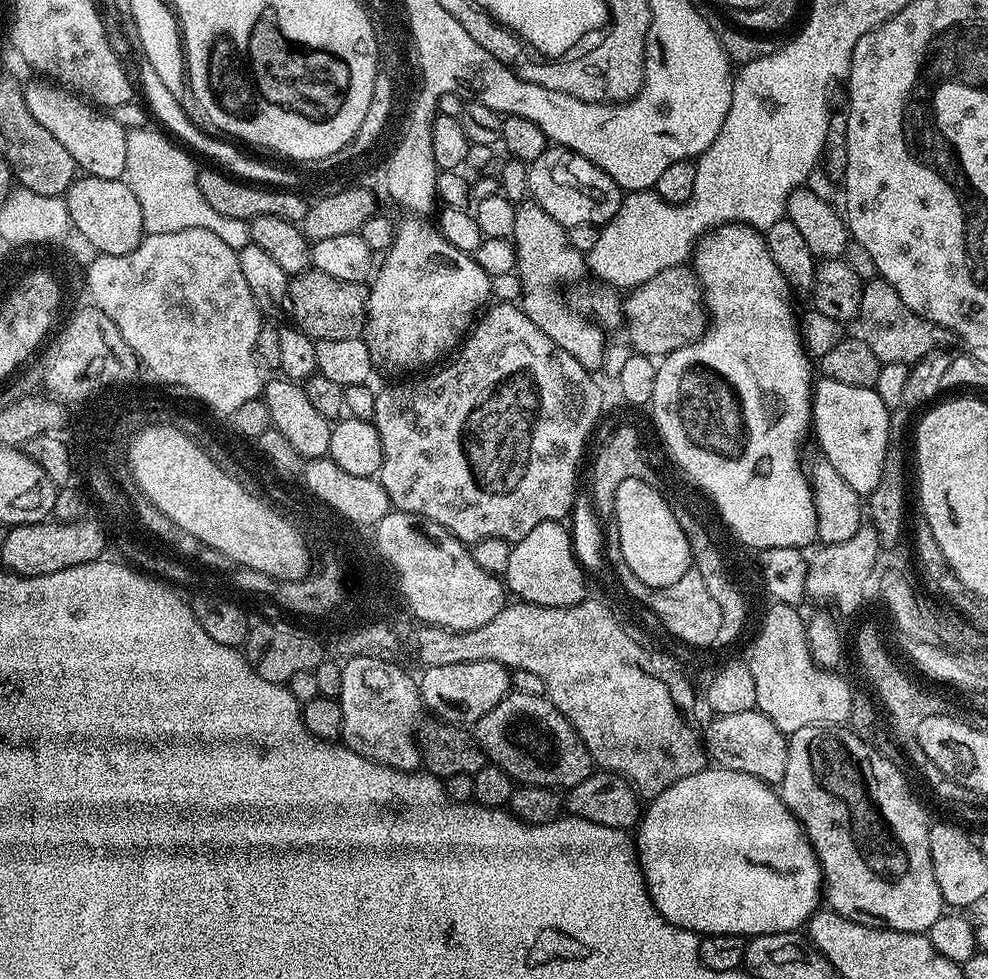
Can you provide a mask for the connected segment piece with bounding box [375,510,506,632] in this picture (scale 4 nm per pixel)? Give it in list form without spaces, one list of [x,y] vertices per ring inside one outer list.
[[[389,510],[378,525],[375,541],[378,546],[382,546],[382,552],[391,557],[396,568],[399,568],[403,577],[404,592],[407,592],[408,600],[411,600],[413,608],[420,616],[451,624],[454,632],[469,632],[478,630],[478,626],[486,626],[486,622],[490,622],[494,614],[503,610],[506,603],[506,585],[503,579],[478,566],[472,557],[472,548],[462,543],[453,532],[446,530],[446,526],[409,512]]]

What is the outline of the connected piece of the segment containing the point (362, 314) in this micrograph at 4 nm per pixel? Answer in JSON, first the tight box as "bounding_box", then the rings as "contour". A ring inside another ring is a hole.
{"bounding_box":[287,270,369,340],"contour":[[[309,270],[289,279],[287,303],[292,304],[295,327],[301,328],[311,340],[357,338],[363,333],[368,315],[369,289],[367,283],[342,282],[342,278],[330,278],[330,274]]]}

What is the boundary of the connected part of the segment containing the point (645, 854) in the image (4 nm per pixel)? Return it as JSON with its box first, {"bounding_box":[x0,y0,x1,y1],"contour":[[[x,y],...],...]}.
{"bounding_box":[634,766,824,938],"contour":[[[708,766],[698,774],[690,774],[678,782],[674,782],[674,786],[670,786],[662,794],[658,794],[649,804],[652,805],[649,808],[647,805],[643,809],[640,823],[635,829],[634,843],[650,898],[654,902],[658,914],[662,918],[666,918],[666,922],[695,932],[700,936],[734,934],[751,938],[762,934],[778,934],[803,929],[807,925],[808,919],[821,907],[824,874],[820,871],[820,863],[816,861],[816,851],[812,849],[812,843],[808,841],[808,835],[804,833],[804,827],[796,821],[796,815],[784,805],[784,800],[773,785],[764,784],[750,774],[738,774],[734,770]]]}

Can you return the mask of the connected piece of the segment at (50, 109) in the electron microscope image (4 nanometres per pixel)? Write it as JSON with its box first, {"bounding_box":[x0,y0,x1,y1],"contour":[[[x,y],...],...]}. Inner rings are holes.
{"bounding_box":[24,80,127,179],"contour":[[[37,80],[24,87],[27,109],[43,127],[69,150],[77,167],[87,175],[100,178],[123,179],[126,168],[127,129],[117,124],[107,113],[101,112],[89,101],[61,86]]]}

